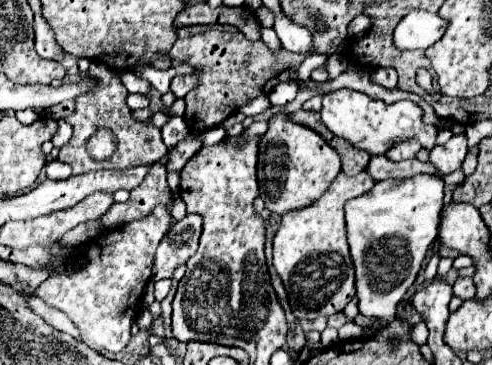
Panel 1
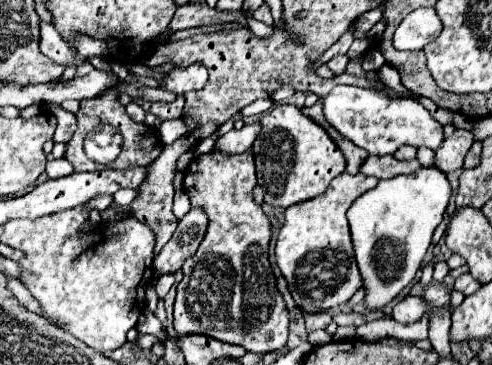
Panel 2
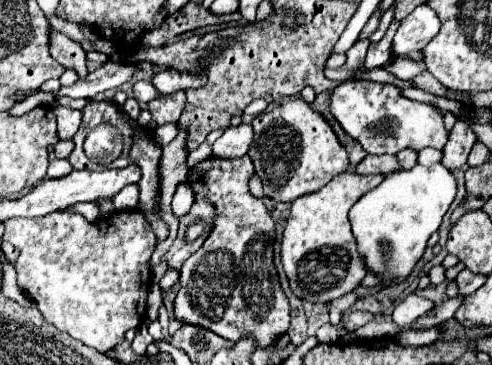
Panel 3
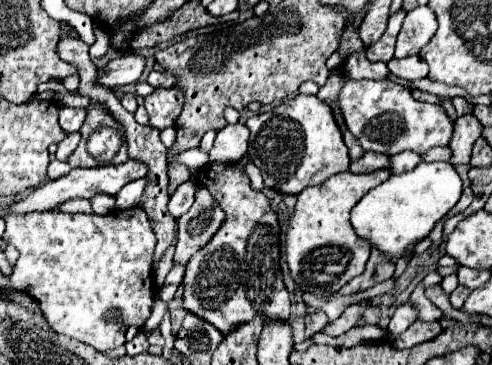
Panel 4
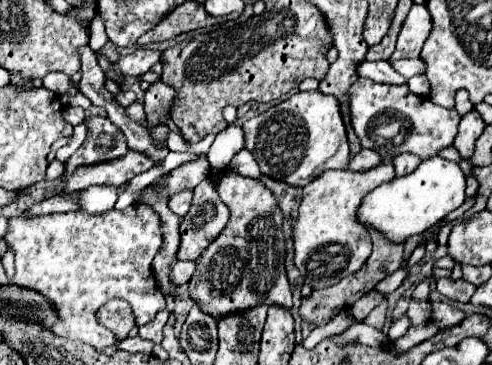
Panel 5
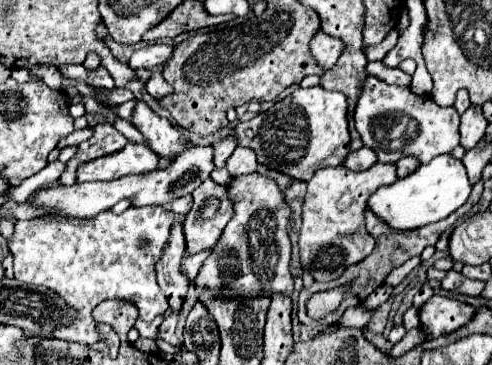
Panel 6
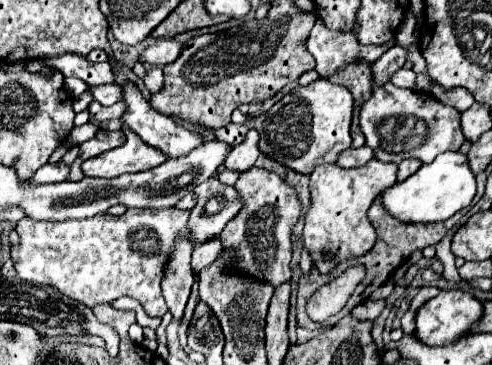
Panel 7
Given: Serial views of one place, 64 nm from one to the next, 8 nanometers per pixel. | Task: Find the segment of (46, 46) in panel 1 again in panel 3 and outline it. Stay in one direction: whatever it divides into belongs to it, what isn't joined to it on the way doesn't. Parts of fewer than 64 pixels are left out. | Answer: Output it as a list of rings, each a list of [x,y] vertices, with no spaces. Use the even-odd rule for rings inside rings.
[[[54,28],[50,30],[48,50],[50,50],[50,56],[54,60],[58,60],[64,68],[74,68],[80,78],[84,78],[88,74],[88,70],[86,70],[86,52],[80,48],[80,44],[76,44],[68,36],[56,32]]]

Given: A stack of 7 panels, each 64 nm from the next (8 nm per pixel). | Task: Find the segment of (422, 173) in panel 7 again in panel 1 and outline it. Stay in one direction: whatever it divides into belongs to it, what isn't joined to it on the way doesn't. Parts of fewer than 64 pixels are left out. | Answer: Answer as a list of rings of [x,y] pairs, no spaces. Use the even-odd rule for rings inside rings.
[[[420,174],[406,180],[376,182],[370,192],[344,204],[346,238],[356,270],[356,298],[362,316],[394,320],[398,304],[422,268],[428,246],[438,236],[442,198],[444,180]]]

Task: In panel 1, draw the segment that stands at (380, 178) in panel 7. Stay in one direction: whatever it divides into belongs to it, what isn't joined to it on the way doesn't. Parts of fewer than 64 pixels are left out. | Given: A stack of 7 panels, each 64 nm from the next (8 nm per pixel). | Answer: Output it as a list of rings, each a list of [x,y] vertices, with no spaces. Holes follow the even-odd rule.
[[[340,172],[318,202],[282,216],[280,228],[274,236],[272,264],[282,278],[296,320],[314,320],[318,316],[342,312],[352,300],[354,276],[344,236],[344,202],[366,194],[372,186],[374,180],[366,172],[360,172],[358,176],[346,176]]]

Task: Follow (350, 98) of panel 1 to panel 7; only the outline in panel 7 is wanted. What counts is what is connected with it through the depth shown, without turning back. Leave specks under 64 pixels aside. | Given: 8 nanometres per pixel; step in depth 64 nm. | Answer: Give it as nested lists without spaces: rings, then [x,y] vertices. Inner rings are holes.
[[[386,82],[384,86],[372,84],[370,98],[360,108],[360,130],[366,138],[366,146],[374,150],[380,162],[400,164],[404,158],[418,158],[430,164],[438,154],[458,150],[464,142],[460,132],[460,112],[452,106],[442,104],[426,92],[414,92],[396,88]]]

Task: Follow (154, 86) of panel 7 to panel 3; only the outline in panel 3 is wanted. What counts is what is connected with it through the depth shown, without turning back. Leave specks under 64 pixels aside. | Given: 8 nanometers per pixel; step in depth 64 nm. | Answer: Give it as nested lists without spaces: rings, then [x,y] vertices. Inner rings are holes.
[[[174,92],[174,94],[152,100],[148,104],[148,110],[150,110],[154,122],[160,126],[160,124],[166,124],[166,122],[178,122],[178,118],[184,110],[184,104],[186,104],[186,94]]]

